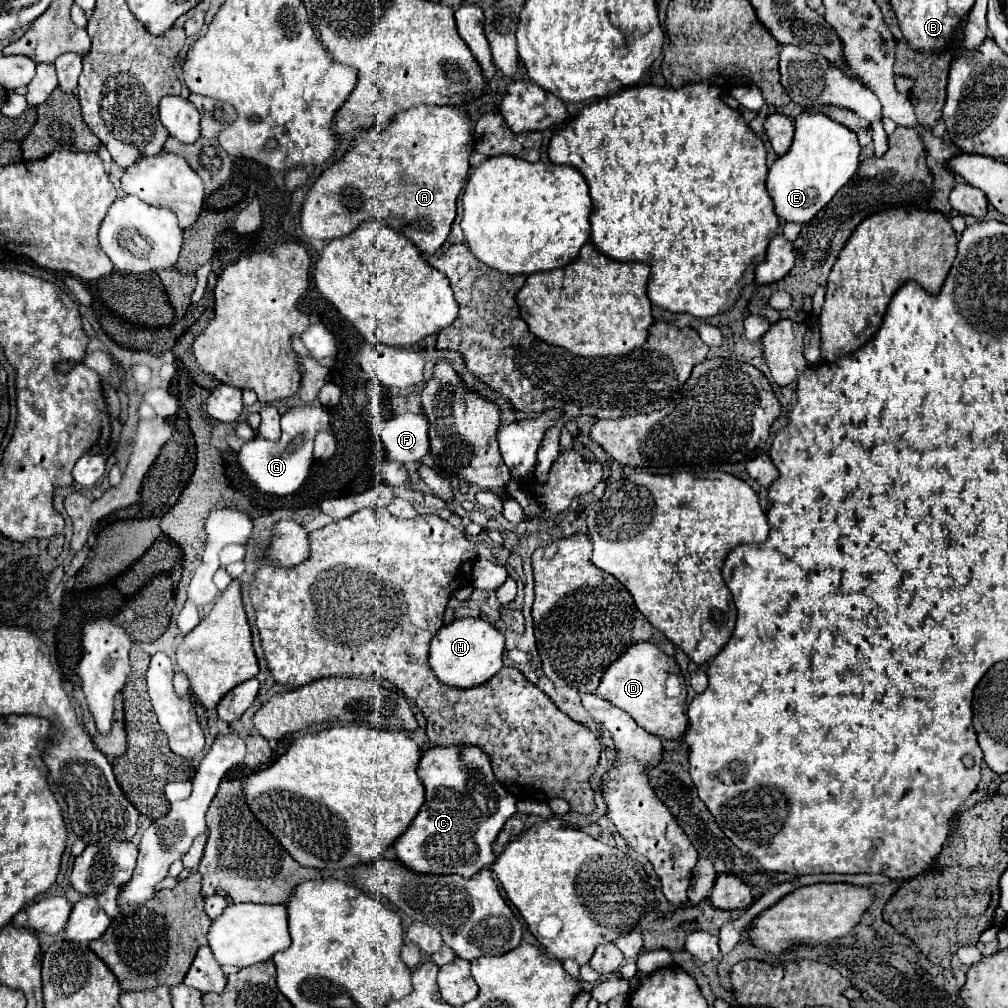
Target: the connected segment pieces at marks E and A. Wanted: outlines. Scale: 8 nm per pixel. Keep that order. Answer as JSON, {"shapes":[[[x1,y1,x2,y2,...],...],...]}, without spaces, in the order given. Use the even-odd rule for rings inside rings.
{"shapes":[[[818,112,800,114,796,118,796,136,792,148,770,166,766,178,776,214,792,224,808,224,856,174,860,150,862,148,856,134,846,126,830,122]],[[470,102,462,106,418,106,402,110,394,114,386,126,376,124,370,130,360,132,350,142,350,150,342,160,326,168,308,190,300,212,302,232,308,238,334,240,350,234,360,222,378,218,410,238,422,254,432,256,450,234,450,226,456,218,456,200,468,180,468,158,474,150,470,112,466,110,468,104]]]}

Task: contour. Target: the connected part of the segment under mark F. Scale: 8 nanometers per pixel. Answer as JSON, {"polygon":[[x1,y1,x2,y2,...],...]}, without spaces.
{"polygon":[[402,414,390,420,382,420,374,426,378,440,384,446,384,454,400,464,422,460,428,446,428,422,422,414]]}

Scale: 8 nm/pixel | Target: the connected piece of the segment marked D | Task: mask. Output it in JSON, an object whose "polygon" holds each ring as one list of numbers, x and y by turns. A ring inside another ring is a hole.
{"polygon":[[638,642,636,646,630,646,626,654,622,654,610,666,610,670,600,680,600,688,596,694,606,698,620,710,628,712,646,732,660,736,664,740,678,740,684,736,686,726,688,726,688,718,684,714,686,692,680,698,666,698,662,678,658,682,652,676,652,674,676,674,676,672,680,672,678,664,672,658,668,658,658,646,650,642]]}

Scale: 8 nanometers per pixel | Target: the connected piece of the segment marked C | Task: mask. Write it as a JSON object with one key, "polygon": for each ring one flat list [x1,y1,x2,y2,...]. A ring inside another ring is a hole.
{"polygon":[[436,746,420,758,418,776,426,788,426,802,410,828,396,840,396,858,408,868,416,868,424,874,462,874,464,878,470,878,482,868,488,868,496,860,492,844,498,832,504,822,516,814,516,796,496,782,488,754,476,746]]}

